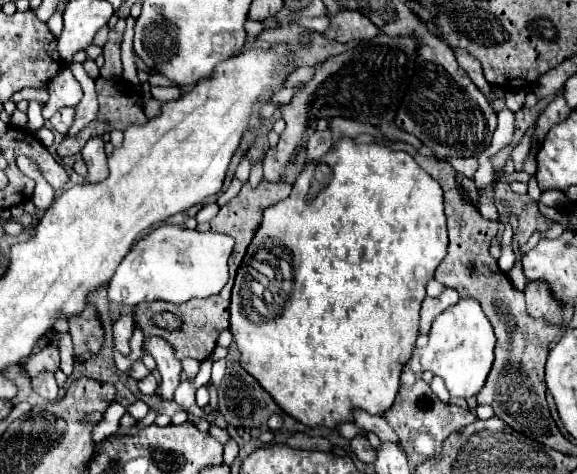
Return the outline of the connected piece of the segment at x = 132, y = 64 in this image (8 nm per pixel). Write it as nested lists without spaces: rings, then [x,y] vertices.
[[[126,18],[126,30],[122,40],[122,64],[124,64],[124,78],[132,84],[136,84],[136,60],[134,60],[134,48],[132,48],[132,34],[134,34],[134,18]]]

